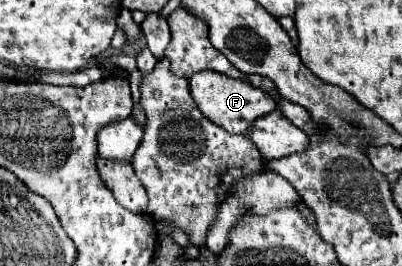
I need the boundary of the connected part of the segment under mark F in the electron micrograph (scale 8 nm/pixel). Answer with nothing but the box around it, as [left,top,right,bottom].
[191,70,277,134]

